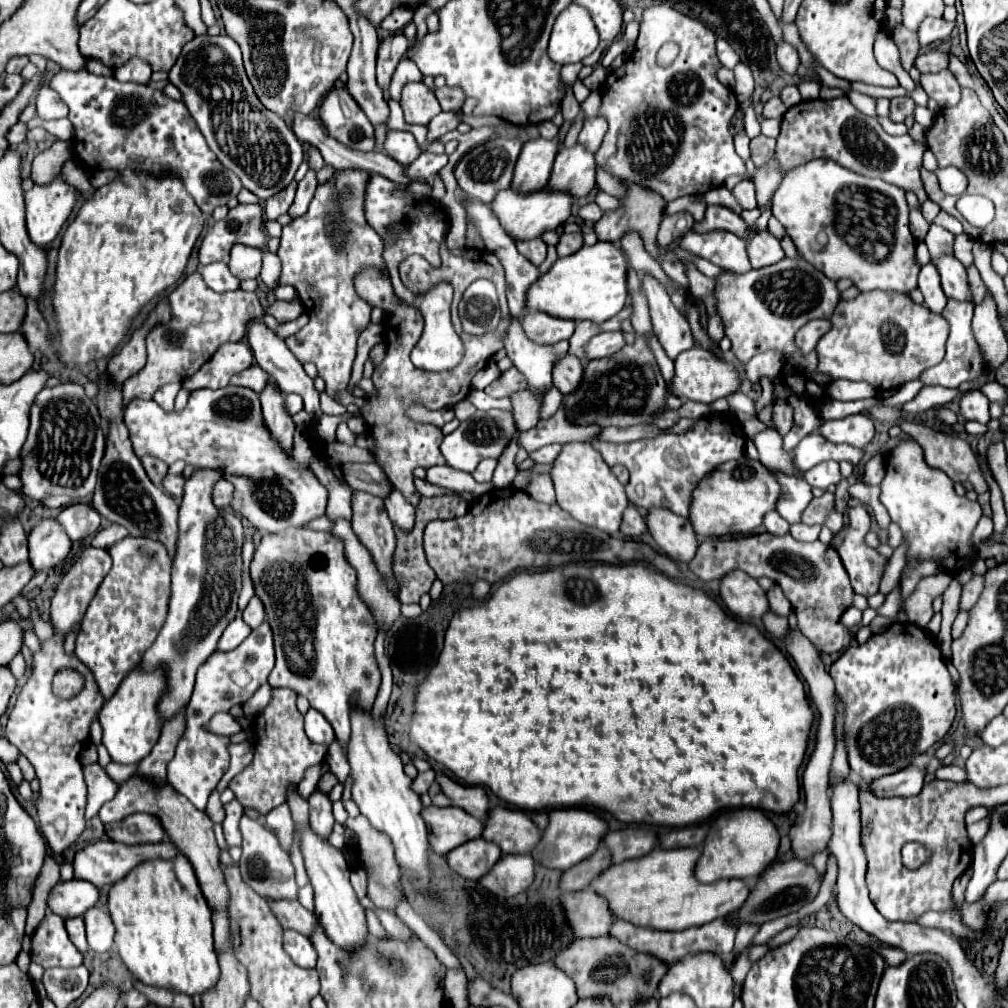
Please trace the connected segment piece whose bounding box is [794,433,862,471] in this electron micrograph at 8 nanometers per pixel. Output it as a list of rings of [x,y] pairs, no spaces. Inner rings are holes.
[[[810,433],[808,437],[804,437],[796,449],[796,465],[802,469],[802,471],[808,471],[812,469],[814,465],[822,463],[822,461],[852,461],[854,465],[862,459],[862,449],[856,449],[852,445],[836,445],[836,443],[830,443],[826,441],[820,433]]]

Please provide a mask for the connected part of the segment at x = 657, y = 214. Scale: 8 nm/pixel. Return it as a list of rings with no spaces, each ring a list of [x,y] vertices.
[[[622,181],[622,185],[628,189],[626,191],[626,197],[620,199],[620,207],[614,209],[614,211],[604,211],[602,219],[594,225],[594,231],[598,235],[600,241],[610,241],[610,243],[618,243],[626,233],[630,231],[636,231],[644,245],[646,245],[646,251],[653,258],[660,257],[666,254],[660,254],[660,248],[656,246],[656,233],[658,233],[658,227],[660,227],[660,221],[664,219],[664,207],[666,207],[666,201],[660,193],[652,191],[652,189],[646,189],[642,185],[636,185],[636,183],[626,183]]]

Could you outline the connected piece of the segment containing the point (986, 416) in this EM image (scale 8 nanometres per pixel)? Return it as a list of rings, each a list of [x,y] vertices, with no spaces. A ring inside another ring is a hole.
[[[968,391],[960,397],[960,413],[964,415],[964,419],[974,419],[978,423],[988,423],[990,421],[990,413],[988,413],[988,397],[984,397],[984,393],[980,391]]]

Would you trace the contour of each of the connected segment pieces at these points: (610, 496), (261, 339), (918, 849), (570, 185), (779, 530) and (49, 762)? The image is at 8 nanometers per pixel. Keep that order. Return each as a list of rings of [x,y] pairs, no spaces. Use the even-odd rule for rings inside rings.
[[[564,443],[560,455],[552,463],[550,477],[556,489],[558,505],[576,521],[602,529],[604,533],[618,533],[622,513],[628,507],[628,497],[620,481],[614,479],[614,473],[590,443]]]
[[[254,323],[254,325],[250,325],[250,329],[248,329],[248,341],[250,341],[250,347],[252,347],[252,353],[254,353],[256,363],[258,363],[272,379],[276,379],[276,381],[280,383],[280,387],[284,387],[284,389],[282,389],[284,393],[298,393],[298,395],[302,395],[302,399],[304,399],[304,411],[306,411],[310,417],[318,419],[318,417],[322,415],[322,411],[320,411],[320,401],[318,401],[318,391],[314,389],[312,379],[304,373],[302,363],[296,361],[296,357],[292,355],[292,351],[286,347],[284,339],[280,339],[280,337],[278,337],[272,329],[268,329],[264,323]]]
[[[906,843],[902,847],[902,859],[908,869],[918,869],[920,865],[924,865],[928,861],[928,857],[930,857],[930,853],[922,843]]]
[[[582,145],[572,149],[562,147],[556,155],[552,175],[548,181],[550,189],[564,191],[574,199],[586,197],[596,187],[596,161]]]
[[[770,511],[764,515],[764,523],[766,531],[772,531],[774,535],[784,535],[788,533],[788,521],[784,521],[776,511]]]
[[[54,625],[52,631],[54,635],[48,641],[40,641],[40,649],[32,653],[32,673],[28,675],[16,699],[16,705],[10,711],[4,735],[36,769],[36,777],[40,781],[40,795],[36,801],[38,825],[48,841],[48,847],[54,853],[62,853],[80,837],[86,827],[86,781],[78,755],[90,739],[90,725],[98,717],[104,697],[98,691],[94,673],[76,655],[66,653],[66,635]],[[62,667],[78,669],[86,677],[82,693],[78,693],[70,701],[62,701],[52,693],[52,677]]]

